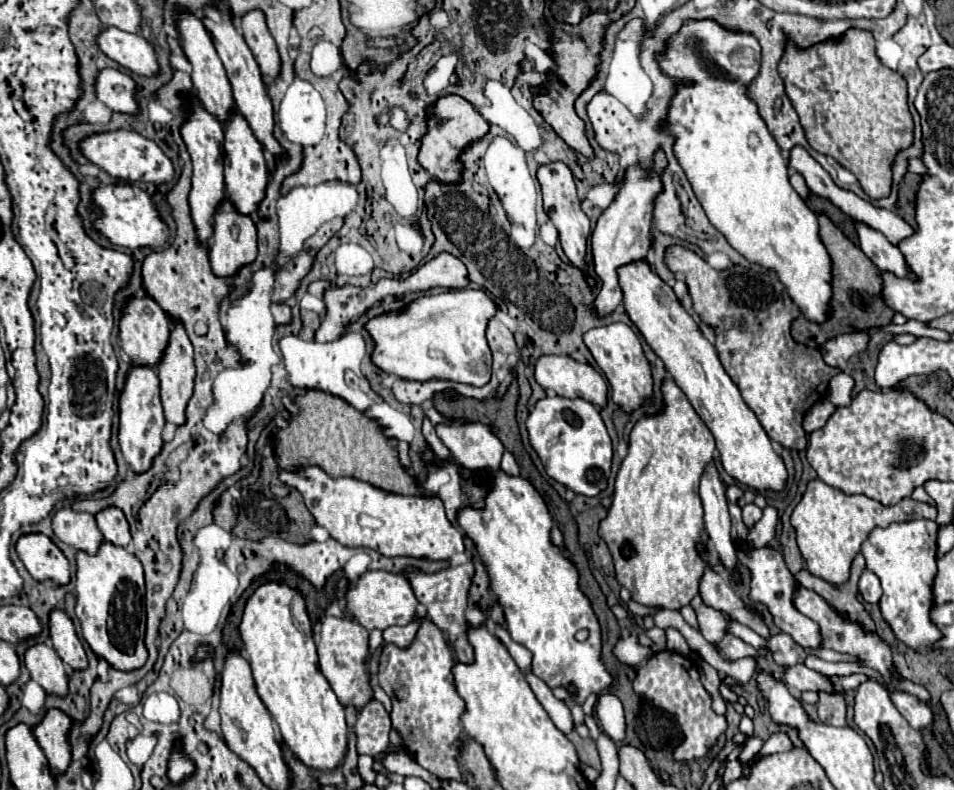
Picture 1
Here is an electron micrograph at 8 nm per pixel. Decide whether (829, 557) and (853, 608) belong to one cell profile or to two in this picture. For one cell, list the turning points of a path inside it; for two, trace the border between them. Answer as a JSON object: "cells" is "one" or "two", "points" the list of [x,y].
{"cells":"two","points":[[806,569],[811,573],[813,579],[825,580],[829,583],[840,585],[847,581],[850,575],[851,563],[860,552]]}

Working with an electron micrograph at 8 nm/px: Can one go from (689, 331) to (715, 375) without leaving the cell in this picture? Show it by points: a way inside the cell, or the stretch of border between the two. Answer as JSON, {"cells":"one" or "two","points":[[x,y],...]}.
{"cells":"one","points":[[704,355]]}

